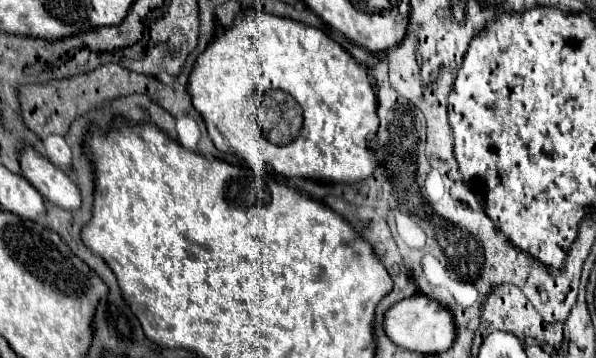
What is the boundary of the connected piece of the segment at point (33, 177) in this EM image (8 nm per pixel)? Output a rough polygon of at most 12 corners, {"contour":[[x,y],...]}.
{"contour":[[32,147],[22,175],[46,201],[80,209],[76,183]]}

